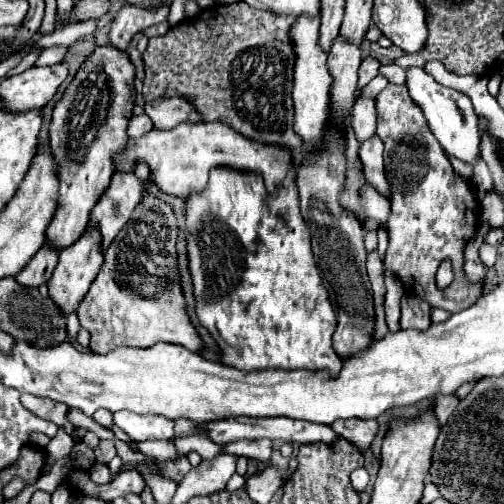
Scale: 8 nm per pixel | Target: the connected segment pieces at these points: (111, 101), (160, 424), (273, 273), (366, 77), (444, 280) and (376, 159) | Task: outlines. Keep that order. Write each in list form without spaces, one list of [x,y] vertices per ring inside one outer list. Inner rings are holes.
[[[103,45],[97,47],[81,65],[63,97],[57,101],[49,127],[49,143],[59,161],[59,201],[55,217],[47,229],[47,239],[63,249],[75,243],[87,229],[91,209],[111,183],[115,157],[123,155],[129,143],[127,125],[133,117],[135,67],[127,51]]]
[[[131,411],[113,413],[115,425],[121,427],[133,441],[173,439],[173,421],[163,415],[135,415]]]
[[[229,167],[211,169],[207,187],[187,199],[185,229],[197,297],[197,317],[203,327],[215,327],[221,339],[241,355],[241,359],[229,359],[223,363],[241,371],[309,369],[339,375],[343,361],[331,345],[337,317],[311,251],[311,233],[299,213],[299,195],[293,173],[287,175],[283,187],[269,193],[259,175]]]
[[[367,57],[361,62],[359,67],[359,87],[357,87],[357,95],[361,91],[361,87],[365,87],[373,77],[379,75],[379,61],[377,57]]]
[[[445,260],[440,265],[436,273],[436,283],[437,286],[442,286],[442,289],[449,286],[454,279],[452,264],[450,260]]]
[[[375,135],[361,145],[359,157],[363,161],[367,181],[373,183],[377,187],[377,191],[381,191],[383,195],[389,197],[389,183],[387,183],[385,173],[383,173],[383,147],[385,147],[383,141]]]

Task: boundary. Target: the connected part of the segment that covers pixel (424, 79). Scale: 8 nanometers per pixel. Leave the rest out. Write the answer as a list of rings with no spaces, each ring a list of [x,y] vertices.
[[[409,67],[405,71],[407,71],[405,85],[409,89],[409,95],[421,107],[421,111],[429,123],[429,129],[433,131],[433,135],[437,137],[437,141],[441,143],[445,153],[459,157],[467,163],[473,163],[479,157],[481,131],[479,131],[479,119],[477,119],[467,95],[437,83],[423,67]]]

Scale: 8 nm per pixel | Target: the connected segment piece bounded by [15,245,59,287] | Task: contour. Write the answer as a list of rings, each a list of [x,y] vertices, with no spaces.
[[[43,245],[33,257],[31,261],[27,263],[25,269],[21,269],[15,279],[19,279],[19,283],[23,285],[43,285],[45,281],[49,281],[55,265],[57,265],[57,259],[59,259],[59,249],[51,247],[51,245]]]

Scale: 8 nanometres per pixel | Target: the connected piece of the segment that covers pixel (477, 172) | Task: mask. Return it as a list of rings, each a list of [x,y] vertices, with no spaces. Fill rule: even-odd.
[[[479,159],[477,163],[473,163],[473,185],[479,197],[483,197],[485,191],[493,189],[493,181],[491,181],[491,173],[487,171],[487,165]]]

